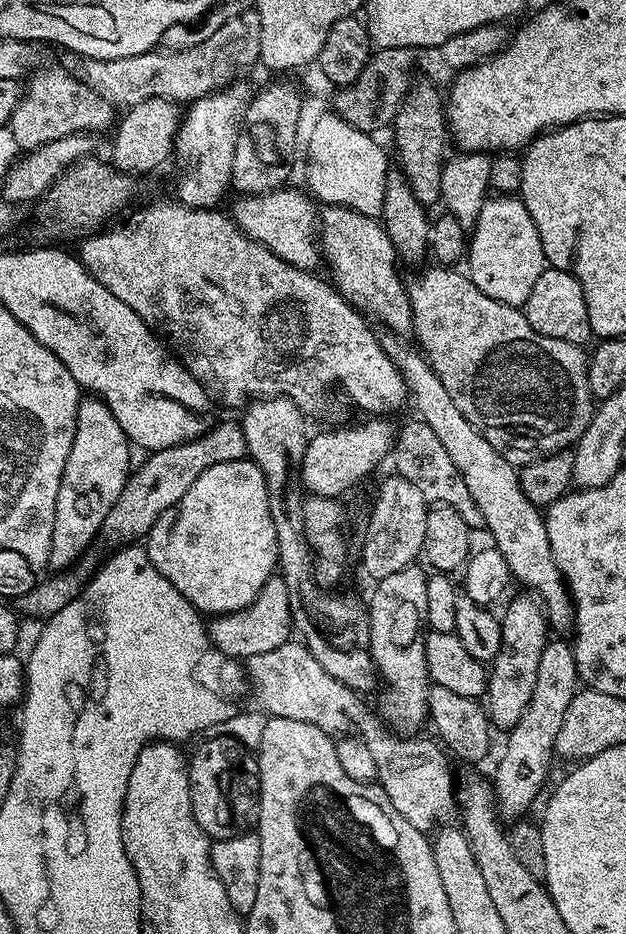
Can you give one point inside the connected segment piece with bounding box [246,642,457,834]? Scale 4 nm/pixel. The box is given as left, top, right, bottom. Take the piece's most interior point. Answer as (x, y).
(287, 681)

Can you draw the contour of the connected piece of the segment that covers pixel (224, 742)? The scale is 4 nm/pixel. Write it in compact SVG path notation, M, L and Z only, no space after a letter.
M216 736L213 740L204 740L196 748L196 753L190 756L186 767L188 769L188 785L190 786L190 802L194 810L194 819L198 826L212 840L225 840L238 836L245 831L246 824L242 821L247 816L255 817L258 812L258 796L254 791L254 780L248 777L248 768L244 765L244 748L236 740L228 736Z

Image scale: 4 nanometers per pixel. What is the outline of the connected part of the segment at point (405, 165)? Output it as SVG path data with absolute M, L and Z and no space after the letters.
M431 82L413 83L404 95L398 114L392 119L390 133L396 143L394 160L400 163L398 172L403 176L414 198L423 206L430 206L440 200L440 179L446 159L444 140L449 139L446 119L446 100L441 89Z

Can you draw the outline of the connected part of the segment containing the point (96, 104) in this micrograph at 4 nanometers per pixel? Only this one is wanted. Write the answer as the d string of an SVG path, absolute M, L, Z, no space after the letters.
M52 66L42 70L37 69L29 80L21 95L20 104L13 110L8 123L21 151L35 150L50 141L68 135L101 134L100 132L104 131L107 133L113 127L118 116L117 109L77 75L73 73L71 75L60 66Z

